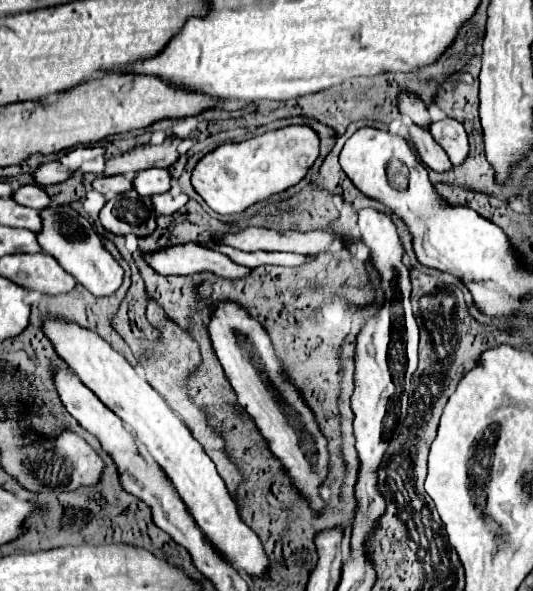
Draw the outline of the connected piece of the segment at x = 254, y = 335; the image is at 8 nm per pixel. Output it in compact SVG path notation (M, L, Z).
M217 300L209 320L209 334L223 370L237 392L239 406L253 416L255 424L259 424L269 448L281 458L295 486L311 502L311 508L323 510L325 502L319 496L319 486L327 476L327 440L321 436L315 416L303 404L303 398L279 384L279 370L283 370L283 366L275 360L275 350L271 348L265 330L237 304Z

